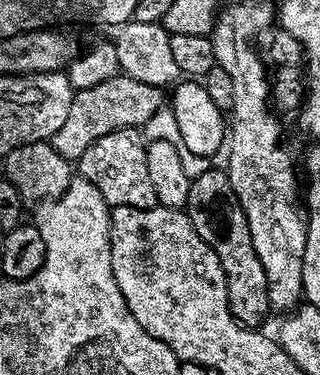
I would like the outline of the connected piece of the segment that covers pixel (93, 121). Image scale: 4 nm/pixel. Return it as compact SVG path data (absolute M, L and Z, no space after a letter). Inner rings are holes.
M117 73L106 81L98 81L98 85L90 85L90 89L79 89L73 94L70 113L66 113L66 122L58 128L58 133L52 135L51 145L62 157L66 157L69 161L79 161L82 153L86 153L86 149L90 149L90 145L94 145L98 137L106 137L106 133L114 133L127 127L145 128L146 123L165 106L165 103L165 88L146 85L146 81L134 81L134 77Z

